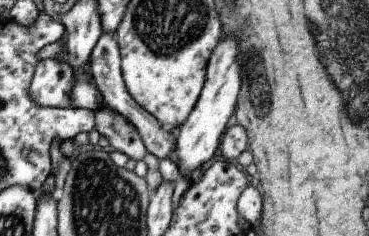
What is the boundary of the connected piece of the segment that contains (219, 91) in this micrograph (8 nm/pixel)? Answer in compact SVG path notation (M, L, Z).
M220 32L217 46L211 50L207 60L204 82L199 93L199 98L193 110L189 112L187 120L179 127L179 134L175 137L175 156L177 156L177 170L184 179L189 180L191 172L205 164L218 149L219 142L226 122L231 118L236 105L237 95L241 86L241 66L235 60L237 56L237 42L231 34Z

